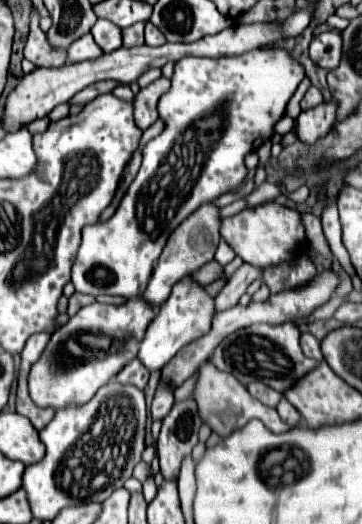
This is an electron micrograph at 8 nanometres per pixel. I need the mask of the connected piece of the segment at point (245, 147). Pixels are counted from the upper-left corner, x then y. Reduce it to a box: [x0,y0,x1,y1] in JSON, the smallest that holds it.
[73,48,305,298]

